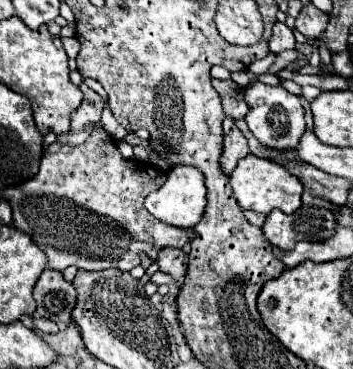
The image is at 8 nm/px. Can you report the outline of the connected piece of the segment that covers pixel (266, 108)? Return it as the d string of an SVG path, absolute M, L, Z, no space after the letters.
M253 83L245 91L245 103L249 105L249 113L245 115L245 121L261 145L267 145L277 151L297 149L299 139L305 133L305 119L303 119L303 107L295 95L287 93L279 85L269 87L263 83Z

